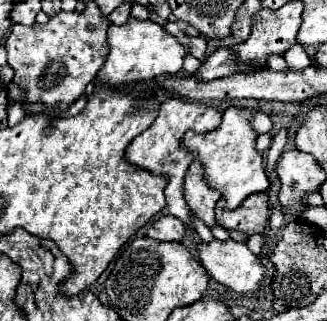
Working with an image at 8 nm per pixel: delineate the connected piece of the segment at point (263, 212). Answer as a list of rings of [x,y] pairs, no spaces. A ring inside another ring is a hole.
[[[257,192],[231,212],[227,212],[223,208],[223,202],[219,202],[215,212],[217,212],[217,224],[227,230],[243,232],[247,236],[263,234],[269,220],[269,196],[265,192]]]

